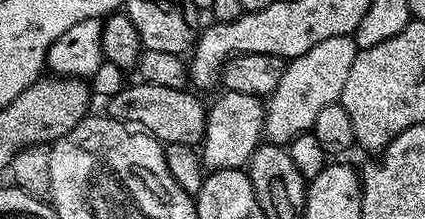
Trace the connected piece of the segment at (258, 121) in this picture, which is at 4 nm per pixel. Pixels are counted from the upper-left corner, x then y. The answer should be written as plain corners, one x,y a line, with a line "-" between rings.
223,90
221,94
222,96
214,104
209,104
206,113
206,131
202,134
202,142
200,144
202,165
207,172
219,171
220,169
245,168
249,164
252,153
264,139
266,108
263,100
257,95
236,93
235,91

